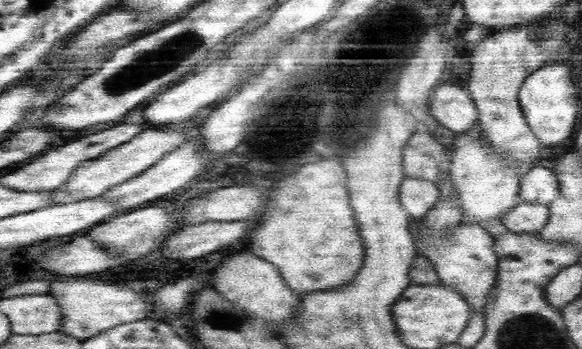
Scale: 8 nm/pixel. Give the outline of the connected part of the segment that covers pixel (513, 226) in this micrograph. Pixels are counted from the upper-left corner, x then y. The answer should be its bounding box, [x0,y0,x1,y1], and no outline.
[502,203,552,235]

